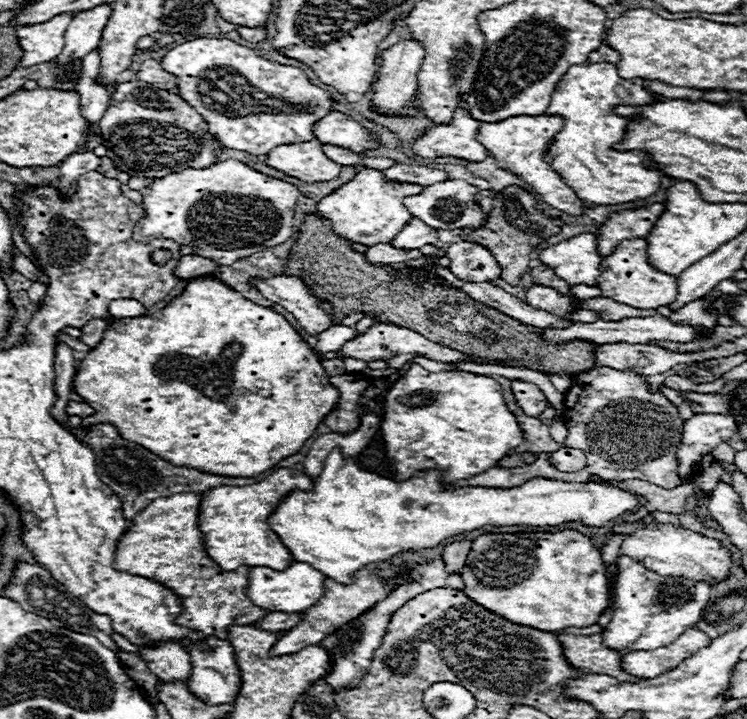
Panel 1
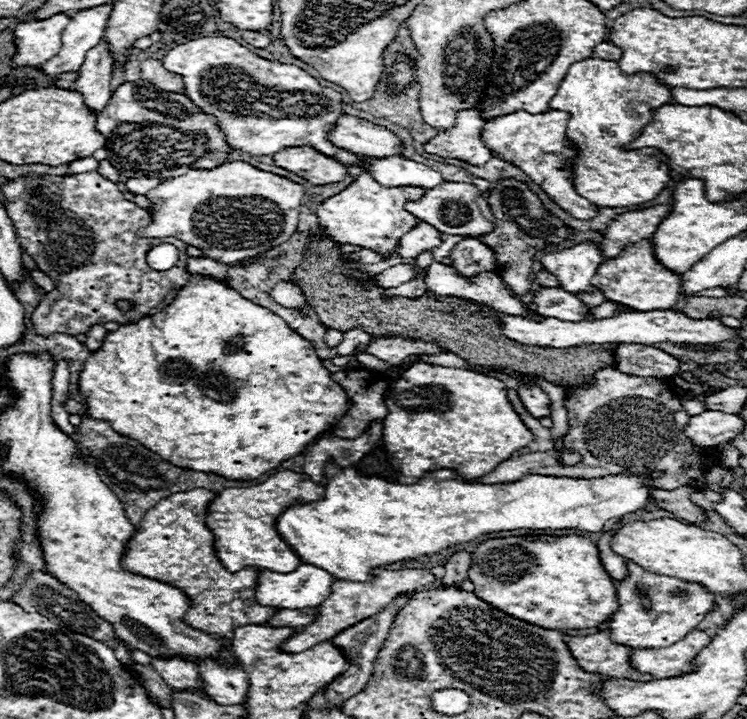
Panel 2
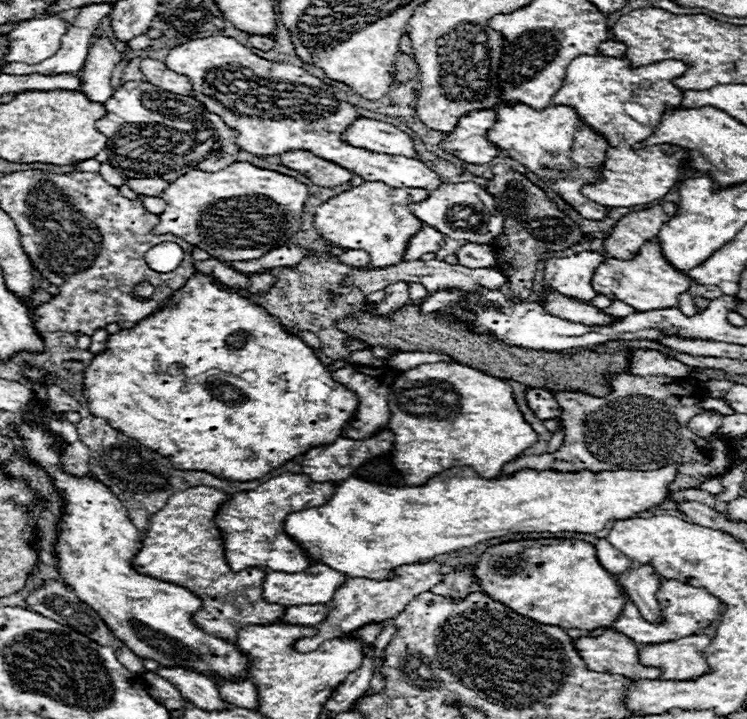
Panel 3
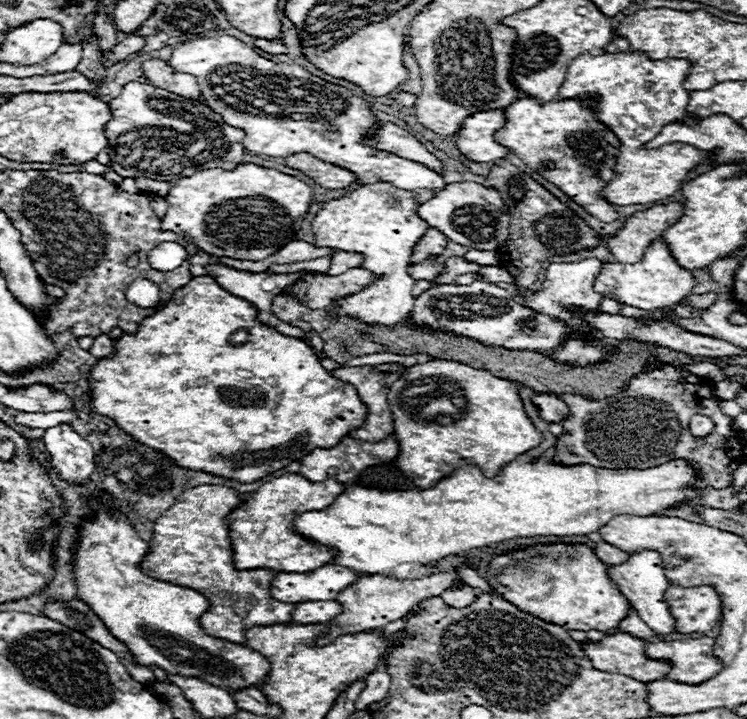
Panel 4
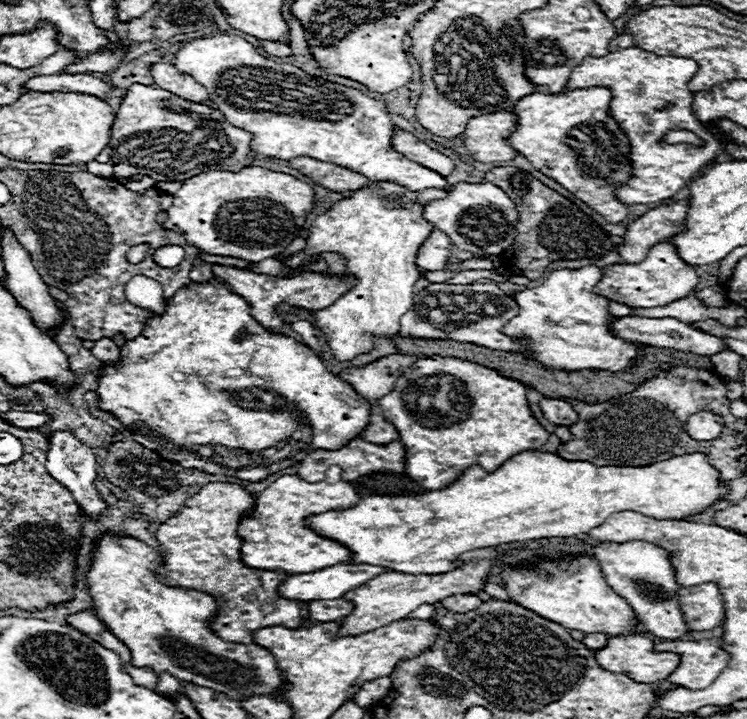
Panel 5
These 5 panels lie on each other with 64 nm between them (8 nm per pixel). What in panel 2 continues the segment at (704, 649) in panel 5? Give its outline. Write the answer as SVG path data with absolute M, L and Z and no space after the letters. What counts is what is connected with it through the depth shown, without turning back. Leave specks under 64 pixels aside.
M694 630L666 648L638 648L638 652L632 652L630 656L630 664L634 666L634 670L642 674L652 674L654 678L690 672L690 662L702 648L710 644L710 640L712 638L706 632Z

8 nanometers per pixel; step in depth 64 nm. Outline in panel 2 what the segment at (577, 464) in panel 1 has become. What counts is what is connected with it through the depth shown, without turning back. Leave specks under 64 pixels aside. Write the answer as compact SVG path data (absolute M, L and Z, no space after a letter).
M558 440L558 442L556 442L556 450L558 450L560 460L562 460L562 464L564 464L564 466L576 466L576 464L580 464L580 462L582 462L582 456L580 456L578 452L570 452L568 448L564 448L562 440Z

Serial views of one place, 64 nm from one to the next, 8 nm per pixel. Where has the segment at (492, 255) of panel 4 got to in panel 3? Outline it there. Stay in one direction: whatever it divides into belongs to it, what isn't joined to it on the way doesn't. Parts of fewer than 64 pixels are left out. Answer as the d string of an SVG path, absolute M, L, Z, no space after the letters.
M466 242L462 248L458 248L456 258L458 258L458 264L466 268L494 268L496 266L494 248L484 246L484 244Z

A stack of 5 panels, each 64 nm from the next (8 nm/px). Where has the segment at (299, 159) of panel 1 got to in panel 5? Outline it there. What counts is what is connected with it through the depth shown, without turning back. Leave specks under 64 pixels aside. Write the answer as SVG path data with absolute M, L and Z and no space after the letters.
M298 156L290 160L290 166L300 170L304 176L310 176L316 184L332 190L332 192L344 192L344 190L360 190L370 184L364 176L358 172L352 172L348 168L342 168L338 164L330 162L318 162L310 156Z

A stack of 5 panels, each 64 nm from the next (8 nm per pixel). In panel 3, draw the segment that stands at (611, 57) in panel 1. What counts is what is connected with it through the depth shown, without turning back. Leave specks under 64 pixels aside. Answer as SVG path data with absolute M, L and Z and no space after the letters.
M608 40L608 42L602 42L598 46L598 54L602 56L612 56L612 58L618 58L618 56L624 56L626 52L626 46L622 42L614 42L614 40Z

